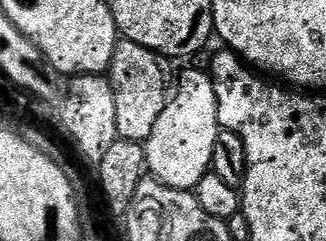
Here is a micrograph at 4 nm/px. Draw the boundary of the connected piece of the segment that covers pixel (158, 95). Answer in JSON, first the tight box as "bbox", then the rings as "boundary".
{"bbox":[106,38,170,144],"boundary":[[[126,38],[117,42],[112,54],[112,66],[106,75],[112,81],[114,101],[118,105],[118,133],[121,139],[145,144],[150,133],[154,133],[154,124],[158,117],[162,117],[162,109],[166,109],[170,98],[170,79],[168,83],[163,65],[161,56],[150,49],[131,43]]]}

